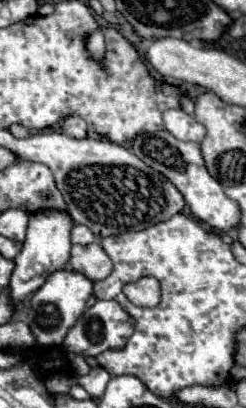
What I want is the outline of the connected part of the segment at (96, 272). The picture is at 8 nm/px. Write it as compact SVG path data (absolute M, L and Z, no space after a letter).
M100 243L74 245L68 267L76 273L86 275L90 281L106 279L112 269L110 257L106 257L106 251L100 247Z

